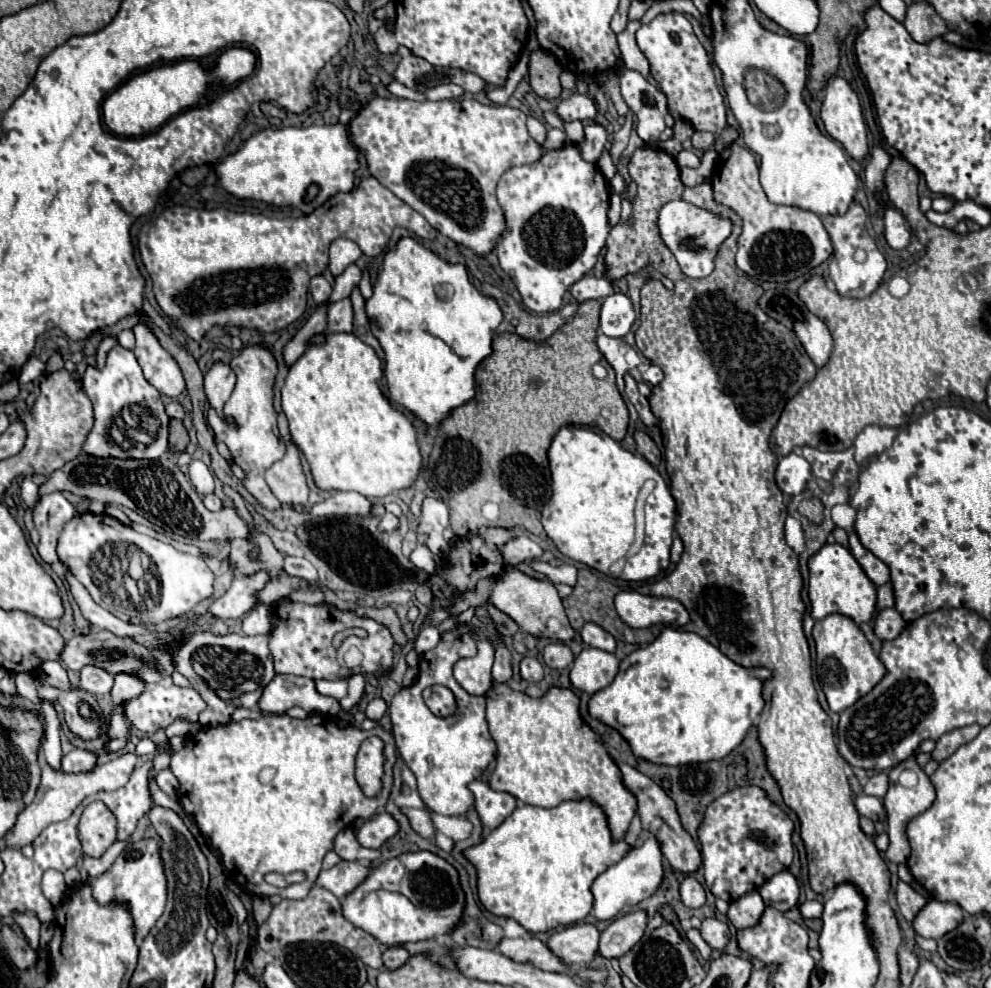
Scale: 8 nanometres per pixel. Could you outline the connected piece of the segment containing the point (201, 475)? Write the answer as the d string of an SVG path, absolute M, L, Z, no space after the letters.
M193 460L193 462L189 464L189 478L191 478L195 490L197 490L201 496L213 492L213 474L211 474L211 470L209 470L203 462Z

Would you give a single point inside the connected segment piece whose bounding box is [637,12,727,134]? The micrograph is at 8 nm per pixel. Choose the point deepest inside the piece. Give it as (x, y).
(680, 64)

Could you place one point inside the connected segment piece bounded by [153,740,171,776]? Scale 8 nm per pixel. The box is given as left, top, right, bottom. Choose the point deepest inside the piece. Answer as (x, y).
(163, 761)

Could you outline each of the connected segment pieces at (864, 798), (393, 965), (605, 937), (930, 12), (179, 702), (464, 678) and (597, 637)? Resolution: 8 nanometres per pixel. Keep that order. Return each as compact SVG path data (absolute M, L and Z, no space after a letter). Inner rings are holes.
M859 794L855 796L855 808L861 816L867 816L871 820L877 820L877 818L885 818L885 810L883 810L883 804L879 798L875 796L867 796L867 794Z
M391 946L391 948L387 948L383 952L381 960L383 960L383 966L387 970L397 970L409 960L409 952L405 948L401 948L401 946Z
M639 910L613 920L607 926L607 930L601 932L597 954L609 960L621 958L641 940L645 926L647 926L647 914Z
M915 2L907 8L907 18L903 26L911 34L911 38L921 44L927 44L933 38L939 38L945 32L949 32L949 28L935 14L935 10L931 6L925 6L923 2Z
M167 676L157 684L148 685L146 690L143 690L137 698L127 700L123 704L123 716L127 718L127 722L135 730L141 730L143 734L151 736L157 730L165 730L177 716L185 716L187 720L197 720L197 716L205 710L203 698L193 688L179 688L173 684L171 676Z
M477 638L477 656L471 660L459 660L453 668L455 680L469 694L485 694L491 688L491 666L493 666L493 646L483 638Z
M589 622L589 624L585 624L581 628L579 634L581 634L583 642L589 644L589 646L599 648L599 650L605 650L605 652L615 652L615 638L609 632L605 632L601 626Z

